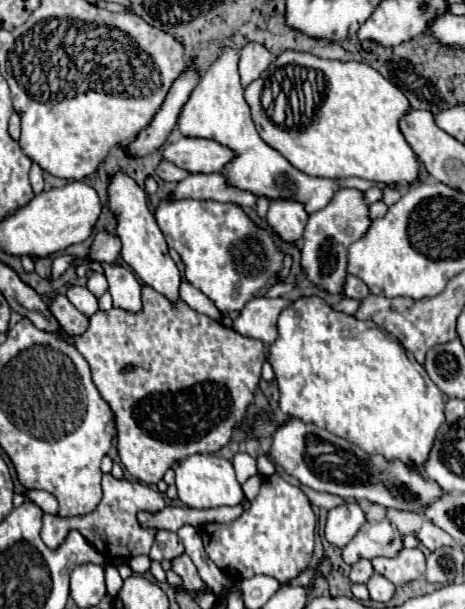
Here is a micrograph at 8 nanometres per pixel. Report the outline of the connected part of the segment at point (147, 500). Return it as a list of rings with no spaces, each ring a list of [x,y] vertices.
[[[106,473],[104,479],[102,479],[102,491],[104,491],[104,499],[100,501],[100,505],[98,505],[98,509],[94,513],[70,517],[67,519],[69,523],[63,523],[64,518],[56,515],[50,517],[48,513],[44,513],[44,519],[42,519],[42,541],[50,549],[58,549],[62,545],[62,541],[66,539],[68,531],[75,529],[106,559],[130,559],[130,557],[136,557],[136,555],[148,555],[158,531],[150,529],[150,527],[142,527],[138,523],[136,515],[140,511],[148,511],[148,513],[162,511],[166,507],[162,493],[152,486],[142,485],[138,481],[132,483],[132,481],[126,481],[126,479],[116,479],[110,473]]]

